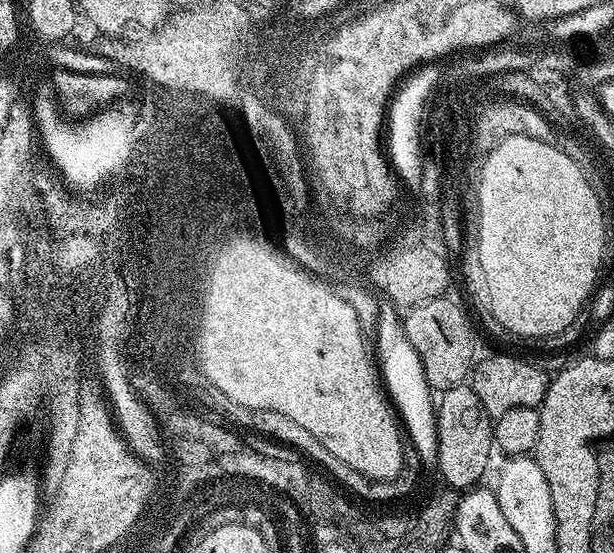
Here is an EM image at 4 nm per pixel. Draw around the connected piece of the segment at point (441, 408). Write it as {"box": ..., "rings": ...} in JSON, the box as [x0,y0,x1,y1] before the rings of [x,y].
{"box":[435,385,493,489],"rings":[[[470,385],[442,392],[435,408],[437,431],[437,474],[451,489],[471,489],[487,471],[493,452],[493,419]]]}

